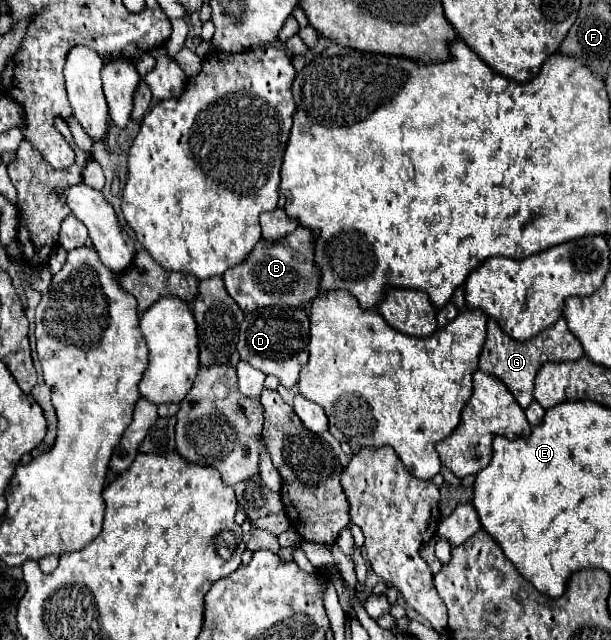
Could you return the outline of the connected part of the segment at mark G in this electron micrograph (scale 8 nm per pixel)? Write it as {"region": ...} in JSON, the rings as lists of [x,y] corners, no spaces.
{"region":[[[488,318],[488,336],[480,354],[480,370],[486,374],[492,374],[500,378],[522,410],[526,410],[534,402],[534,378],[542,364],[546,362],[564,362],[564,360],[578,360],[584,356],[582,344],[576,340],[576,336],[568,330],[566,320],[560,318],[554,326],[542,330],[538,336],[534,336],[528,342],[516,342],[512,340],[496,320]]]}

